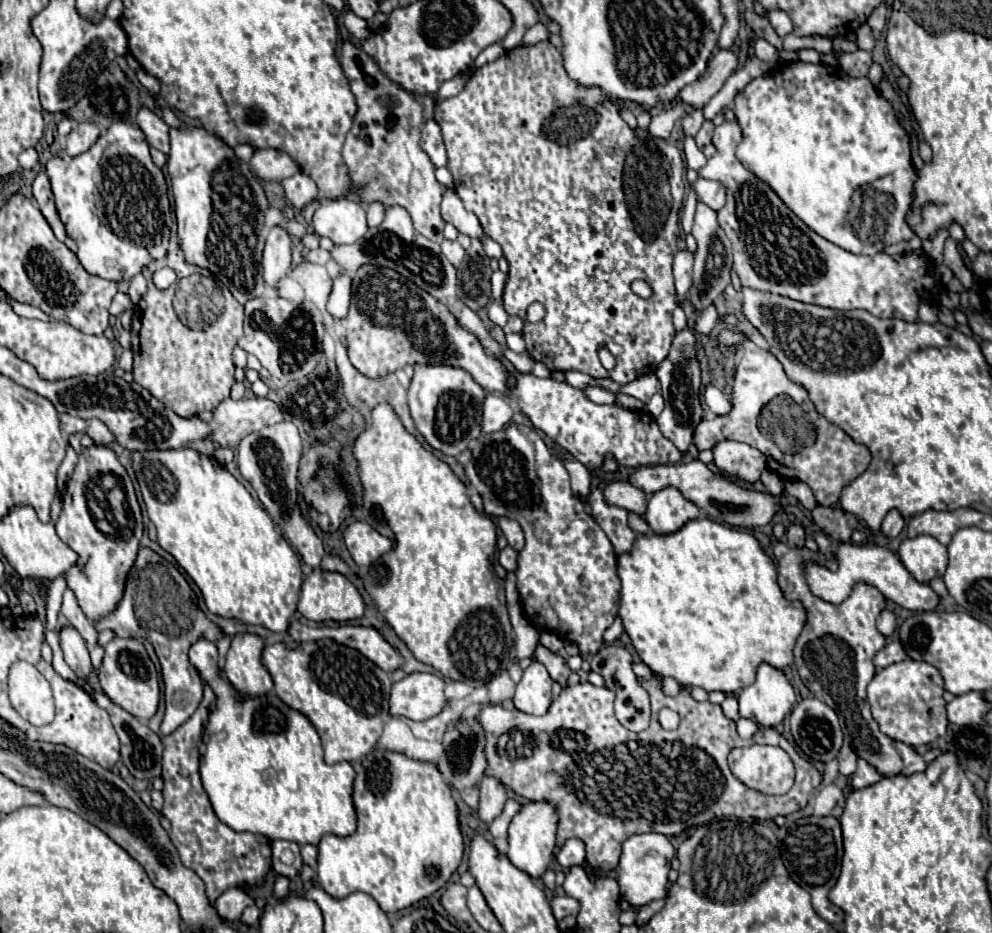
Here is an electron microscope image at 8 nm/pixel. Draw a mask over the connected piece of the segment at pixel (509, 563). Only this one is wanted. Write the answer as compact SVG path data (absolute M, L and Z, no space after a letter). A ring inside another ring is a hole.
M507 545L507 547L499 553L499 563L503 565L505 571L515 571L515 567L517 567L517 551Z

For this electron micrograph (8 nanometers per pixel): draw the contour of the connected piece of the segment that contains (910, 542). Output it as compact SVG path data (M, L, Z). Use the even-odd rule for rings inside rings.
M931 535L905 539L899 547L899 559L919 583L943 577L947 569L947 547Z

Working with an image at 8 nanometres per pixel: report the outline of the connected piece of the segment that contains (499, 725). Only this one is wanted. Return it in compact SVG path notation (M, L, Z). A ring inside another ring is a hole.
M653 676L649 680L638 678L641 686L649 691L651 705L651 725L643 733L631 733L627 731L617 719L613 711L613 691L607 687L595 687L589 681L577 683L573 687L565 687L557 699L553 699L547 715L535 717L527 715L521 711L507 711L501 705L489 705L479 713L479 723L483 725L487 733L487 771L485 775L495 775L501 779L503 785L511 787L517 795L529 799L529 801L541 801L549 799L557 805L557 811L561 815L559 831L557 831L557 847L563 847L563 843L571 837L577 837L585 843L587 851L587 863L593 867L599 867L601 871L609 873L619 865L619 853L621 853L621 843L635 835L635 833L663 833L667 837L675 837L683 833L685 829L707 825L713 817L737 817L743 821L769 821L775 819L777 815L789 815L807 805L809 793L819 787L821 775L819 771L801 759L791 743L777 733L774 728L759 727L758 731L749 741L741 741L735 723L727 717L723 717L723 711L719 705L713 705L709 701L699 703L695 701L687 689L681 689L677 697L667 697L661 691L661 679ZM661 707L671 707L679 713L681 725L677 731L665 731L657 723L657 713ZM505 733L515 733L513 739L513 749L507 749L505 753L495 751L495 743L499 743L501 735ZM745 745L779 745L785 749L795 763L797 777L795 785L789 789L785 795L763 795L759 791L749 789L741 781L737 781L729 767L727 767L727 755L733 747L745 747Z

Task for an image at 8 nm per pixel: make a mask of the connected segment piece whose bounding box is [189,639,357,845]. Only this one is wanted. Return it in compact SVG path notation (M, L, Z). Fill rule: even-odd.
M197 641L189 649L189 659L199 671L203 683L215 693L215 709L209 713L209 721L203 735L203 753L199 763L201 781L215 815L235 831L261 833L269 839L287 839L299 845L317 845L323 835L333 833L339 837L353 835L357 829L357 817L353 807L353 779L355 771L351 763L339 761L327 765L323 761L321 739L313 723L299 711L285 705L273 691L261 697L241 697L235 687L217 669L217 647L211 641Z

